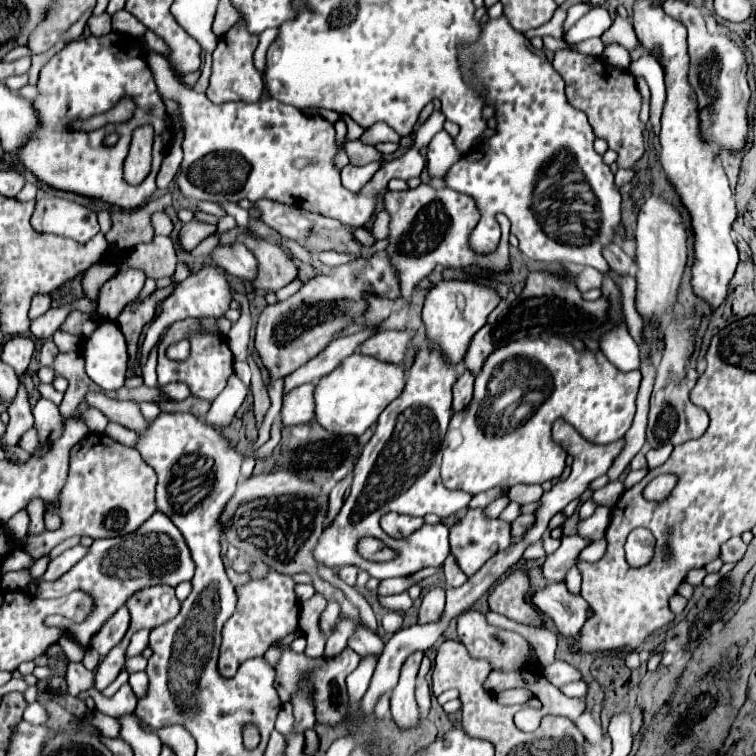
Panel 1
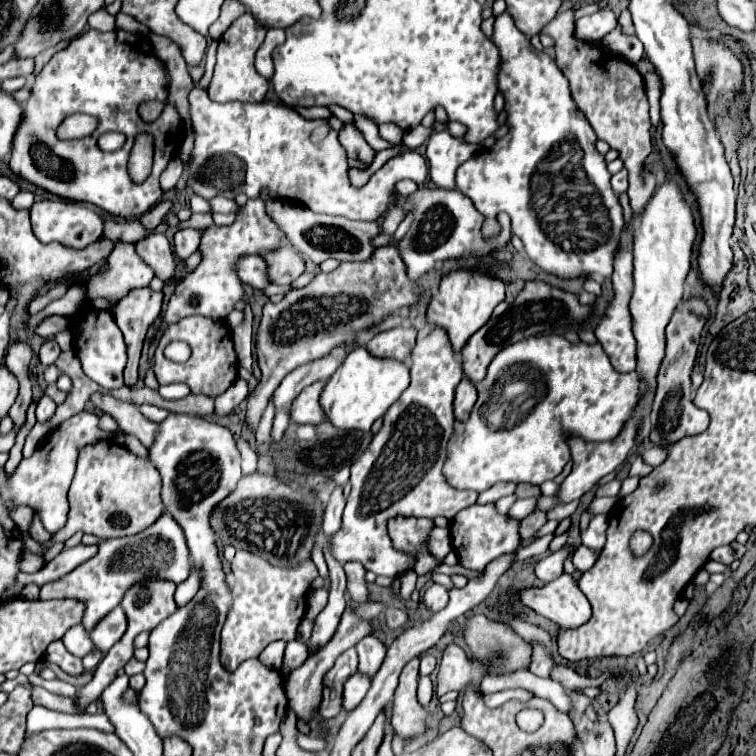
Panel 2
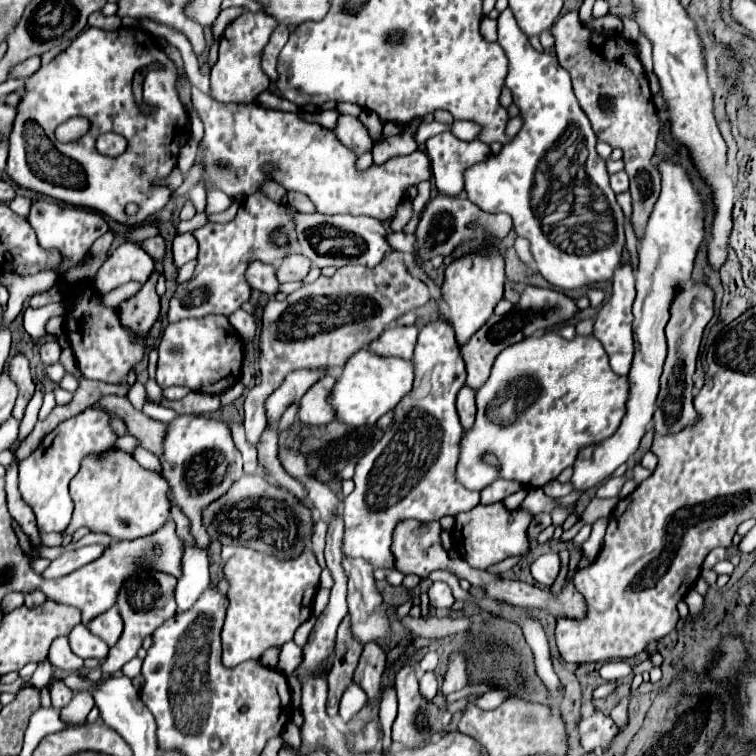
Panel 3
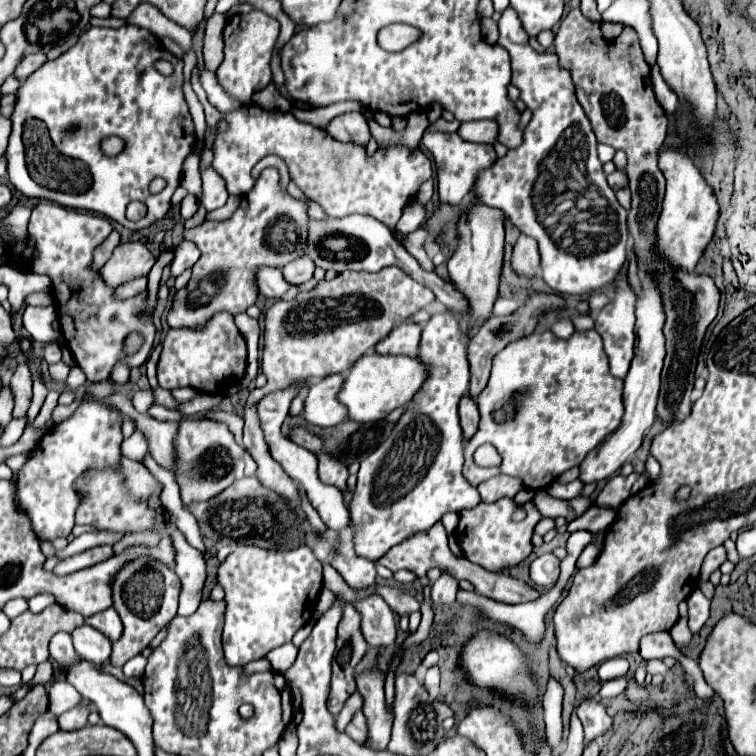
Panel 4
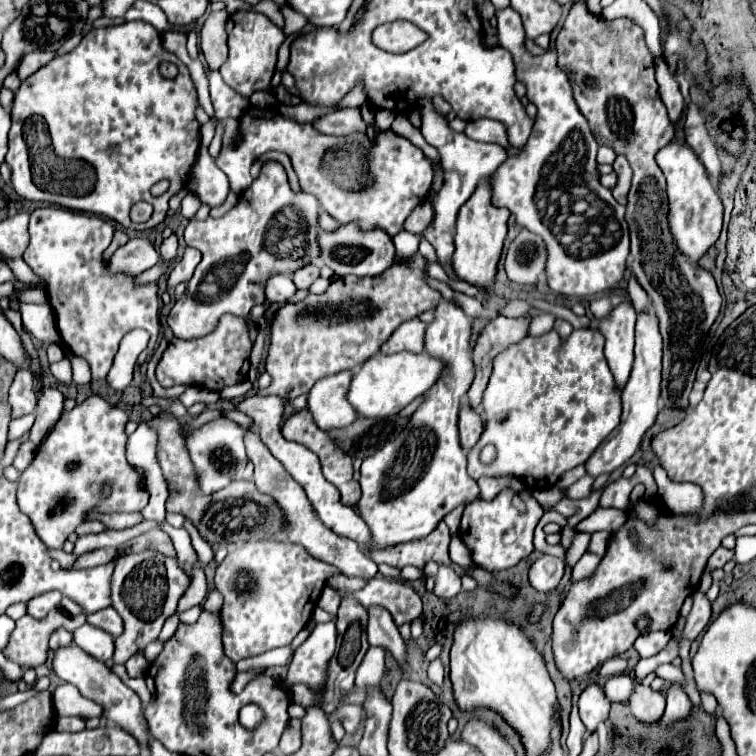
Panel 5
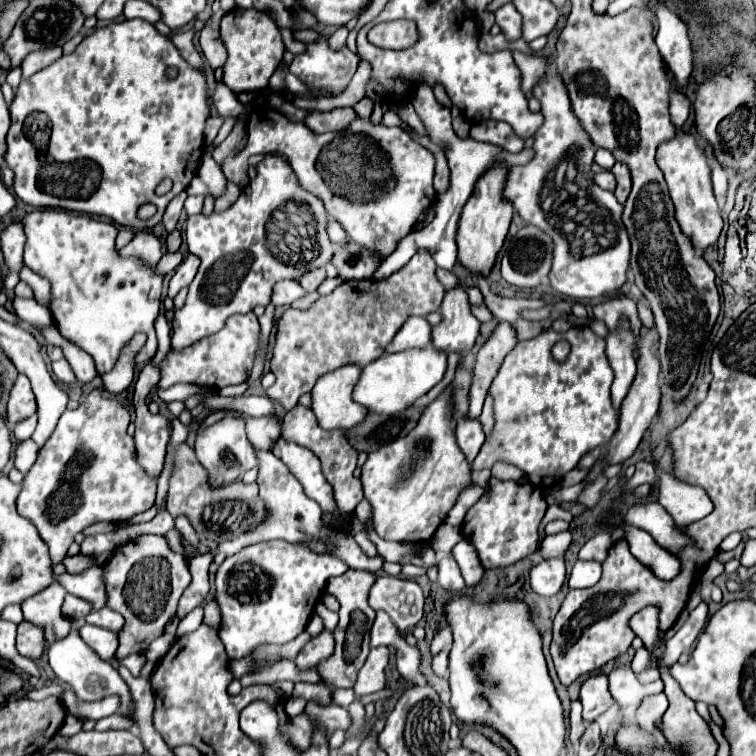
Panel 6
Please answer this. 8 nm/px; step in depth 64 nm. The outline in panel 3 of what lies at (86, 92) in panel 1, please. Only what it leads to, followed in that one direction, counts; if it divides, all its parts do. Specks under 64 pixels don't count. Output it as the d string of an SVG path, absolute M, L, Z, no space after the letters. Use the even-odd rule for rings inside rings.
M88 28L84 30L62 54L58 54L50 64L42 66L36 74L26 80L24 94L18 104L18 114L10 132L10 152L8 152L8 176L26 190L50 196L70 206L82 206L110 216L112 220L126 226L142 226L150 218L154 218L170 200L170 188L154 186L154 180L164 180L172 174L178 164L178 154L186 146L190 138L190 118L186 106L178 96L178 70L176 64L164 54L160 42L144 32L142 28L118 28L118 30L102 30ZM154 62L162 66L162 70L150 68ZM136 76L142 76L142 100L148 106L154 106L154 114L142 114L140 106L134 100L132 82ZM74 116L82 116L90 122L90 130L76 142L60 144L54 136L56 126ZM104 132L116 132L128 140L128 150L118 158L108 158L96 152L96 138ZM136 202L140 210L136 218L128 218L124 208L126 204Z

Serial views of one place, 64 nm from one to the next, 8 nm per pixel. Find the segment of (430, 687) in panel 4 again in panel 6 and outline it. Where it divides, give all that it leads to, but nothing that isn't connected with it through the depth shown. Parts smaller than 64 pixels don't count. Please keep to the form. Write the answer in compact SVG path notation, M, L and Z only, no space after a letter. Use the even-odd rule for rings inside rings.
M444 648L440 654L436 654L434 656L434 660L432 660L432 668L434 668L434 672L438 674L438 676L446 676L448 674L448 652L450 652L450 648Z

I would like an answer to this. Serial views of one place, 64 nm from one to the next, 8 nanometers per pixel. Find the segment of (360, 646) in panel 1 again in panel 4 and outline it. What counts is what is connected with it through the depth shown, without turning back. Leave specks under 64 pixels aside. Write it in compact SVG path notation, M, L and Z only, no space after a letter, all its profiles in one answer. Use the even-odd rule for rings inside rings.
M372 672L372 676L356 676L358 692L364 698L364 716L368 722L368 738L364 746L372 750L386 750L390 742L392 710L384 698L384 676Z

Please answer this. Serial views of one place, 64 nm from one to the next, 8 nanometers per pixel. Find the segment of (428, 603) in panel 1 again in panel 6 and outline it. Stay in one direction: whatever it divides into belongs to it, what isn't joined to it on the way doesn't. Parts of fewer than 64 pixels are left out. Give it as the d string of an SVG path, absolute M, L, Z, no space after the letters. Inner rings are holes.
M452 554L444 556L438 564L438 584L448 590L462 590L464 588L464 578L460 574L460 566Z

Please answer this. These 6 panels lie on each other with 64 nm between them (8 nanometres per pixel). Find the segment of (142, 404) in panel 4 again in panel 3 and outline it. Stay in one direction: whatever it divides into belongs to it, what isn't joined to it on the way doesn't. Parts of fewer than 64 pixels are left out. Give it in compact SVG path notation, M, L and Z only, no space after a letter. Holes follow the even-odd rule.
M136 382L129 390L127 398L136 409L141 410L147 401L145 386Z

